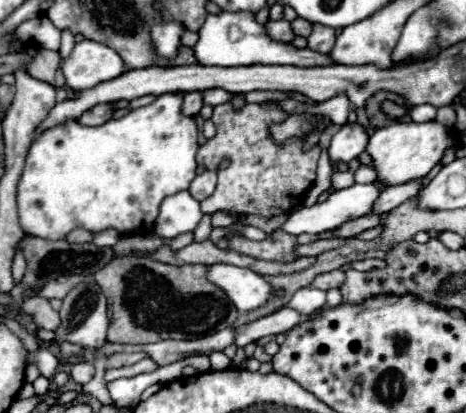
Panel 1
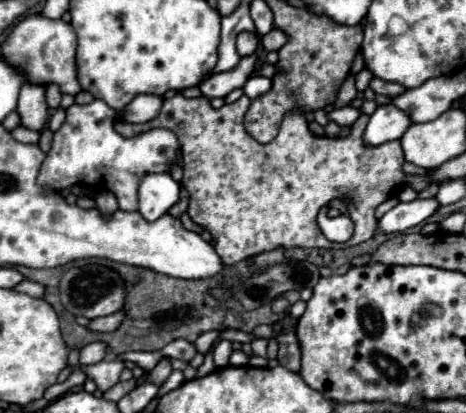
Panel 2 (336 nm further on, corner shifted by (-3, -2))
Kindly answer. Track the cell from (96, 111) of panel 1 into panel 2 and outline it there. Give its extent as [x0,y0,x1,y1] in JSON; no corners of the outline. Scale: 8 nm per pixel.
[118,95,162,123]

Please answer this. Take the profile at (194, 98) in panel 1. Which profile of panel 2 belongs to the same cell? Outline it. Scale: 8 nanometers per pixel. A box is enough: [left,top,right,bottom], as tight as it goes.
[198,53,258,99]

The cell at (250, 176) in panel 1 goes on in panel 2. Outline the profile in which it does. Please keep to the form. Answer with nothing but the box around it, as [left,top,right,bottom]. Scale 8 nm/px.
[115,93,428,265]

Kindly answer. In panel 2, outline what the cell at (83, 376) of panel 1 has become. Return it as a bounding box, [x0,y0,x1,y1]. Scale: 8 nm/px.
[80,343,106,365]

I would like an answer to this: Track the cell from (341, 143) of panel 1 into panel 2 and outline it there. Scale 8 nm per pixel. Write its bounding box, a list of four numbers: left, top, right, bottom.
[362,105,412,147]

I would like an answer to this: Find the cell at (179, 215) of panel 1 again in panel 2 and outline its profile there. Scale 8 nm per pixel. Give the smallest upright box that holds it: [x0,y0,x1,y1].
[138,173,180,223]

